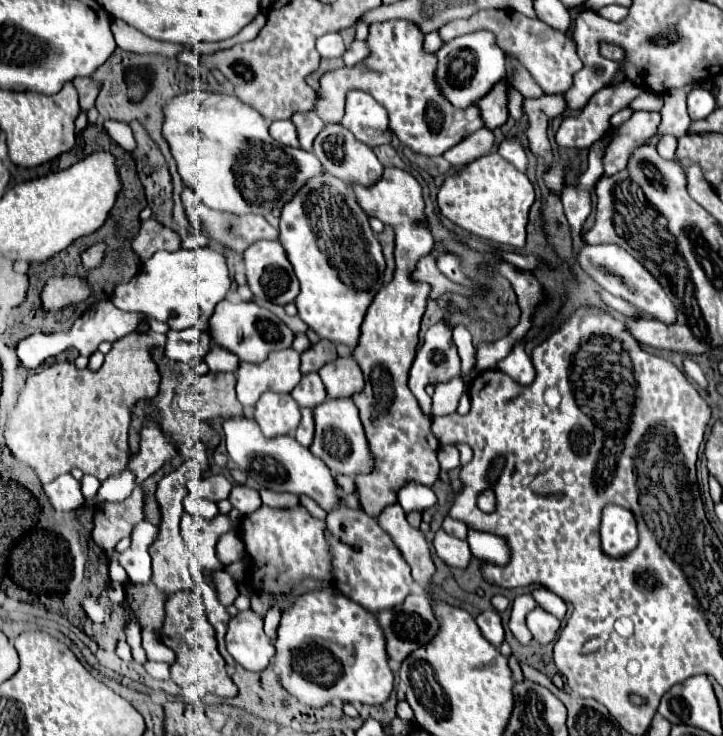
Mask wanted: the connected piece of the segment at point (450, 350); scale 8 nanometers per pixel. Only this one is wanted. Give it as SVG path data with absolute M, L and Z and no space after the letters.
M442 320L440 324L432 326L428 332L426 332L426 338L424 338L424 344L420 346L420 350L416 352L416 358L414 358L414 364L412 364L412 370L410 370L410 380L408 380L408 386L412 390L412 394L418 400L420 404L420 410L424 416L430 416L432 418L432 398L426 394L426 386L428 384L438 384L438 382L448 382L452 380L454 376L458 376L462 372L460 368L460 356L458 356L458 348L456 344L452 342L452 328L446 326L446 322Z

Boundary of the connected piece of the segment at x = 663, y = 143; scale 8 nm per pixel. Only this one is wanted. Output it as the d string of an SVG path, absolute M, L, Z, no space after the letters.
M666 136L660 140L660 144L656 146L658 154L666 160L674 160L674 152L676 152L676 138L674 136Z

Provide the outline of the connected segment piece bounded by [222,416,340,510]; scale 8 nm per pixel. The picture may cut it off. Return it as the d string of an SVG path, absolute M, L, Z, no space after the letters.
M230 416L222 422L224 438L228 456L236 462L238 468L244 468L252 480L262 484L262 488L274 490L274 492L292 492L292 494L306 494L314 498L324 510L332 510L340 504L336 496L336 482L334 472L322 464L312 452L304 446L300 446L292 436L276 436L266 438L254 418L246 416Z

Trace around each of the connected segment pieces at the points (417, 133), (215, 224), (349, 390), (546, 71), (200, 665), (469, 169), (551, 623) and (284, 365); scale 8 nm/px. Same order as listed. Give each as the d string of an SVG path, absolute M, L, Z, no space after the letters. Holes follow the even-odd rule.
M406 20L372 24L366 38L370 54L352 68L344 66L330 70L320 78L314 112L324 122L340 122L346 94L350 90L368 92L388 110L390 130L404 146L422 156L442 156L446 150L464 140L464 136L470 136L484 124L476 104L466 110L456 110L452 104L448 104L448 100L444 100L444 96L440 96L440 92L436 92L436 82L432 80L436 70L436 56L422 52L422 40L424 36L418 32L416 24Z
M184 184L184 190L182 190L182 204L184 204L184 212L186 212L186 218L188 222L198 228L200 232L204 232L210 240L216 240L218 244L222 244L224 248L232 250L232 252L238 252L242 254L250 244L254 244L256 240L276 240L278 238L278 230L272 228L266 218L262 214L242 214L242 216L234 216L230 212L218 212L218 210L212 210L208 208L198 196L196 192Z
M354 356L336 358L320 368L320 378L330 398L348 398L364 388L364 376Z
M480 10L480 12L472 14L470 18L448 22L438 32L440 32L442 42L446 44L446 42L450 42L462 34L480 32L480 30L490 30L496 36L498 48L506 56L516 58L524 68L528 68L532 78L538 82L538 86L546 94L566 92L572 86L574 74L582 68L582 62L580 62L578 52L576 52L576 42L572 36L556 32L536 18L528 18L528 16L522 18L522 14L514 12L514 10ZM486 12L500 12L500 14L486 14ZM514 16L520 16L520 18L514 18Z
M178 592L178 594L168 596L164 606L166 606L166 620L162 626L162 634L174 642L166 646L172 648L176 654L176 660L170 666L172 682L178 684L180 688L186 688L190 684L202 684L214 696L234 698L238 694L238 688L226 674L226 662L216 648L214 628L206 620L202 596L194 592Z
M500 154L482 156L458 173L446 176L438 188L436 202L442 216L478 238L514 248L522 248L526 244L528 210L534 202L534 188L528 178Z
M536 608L526 616L526 626L532 632L532 638L536 642L550 644L556 640L556 634L558 634L562 622L558 618L554 618L552 614L544 612L542 608Z
M294 348L270 352L262 364L240 362L236 372L236 396L238 402L252 410L258 398L266 392L292 392L292 388L300 382L300 354Z

